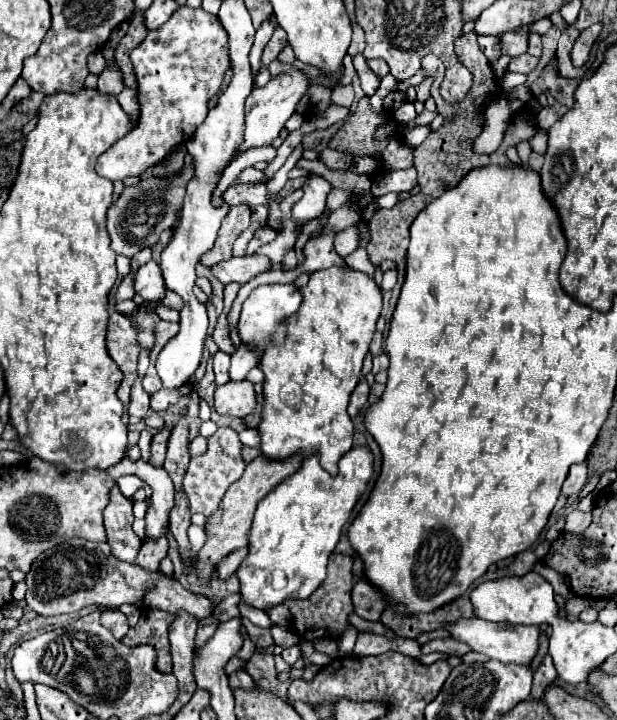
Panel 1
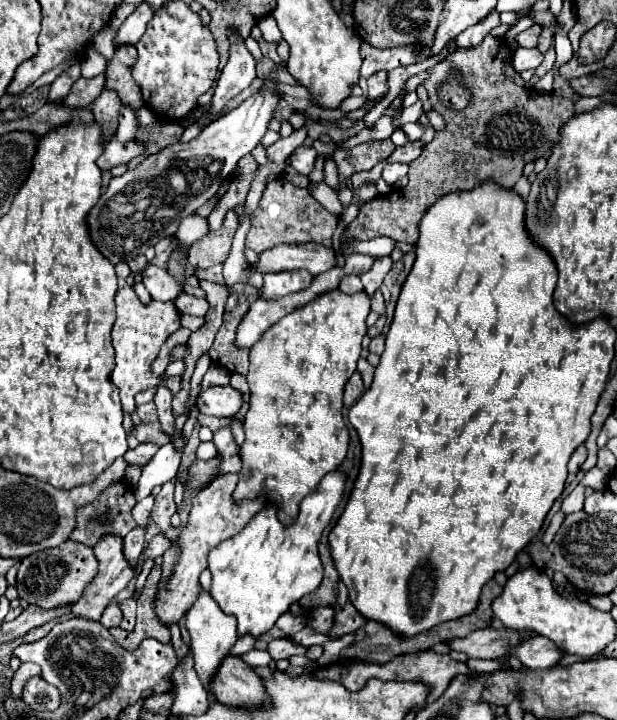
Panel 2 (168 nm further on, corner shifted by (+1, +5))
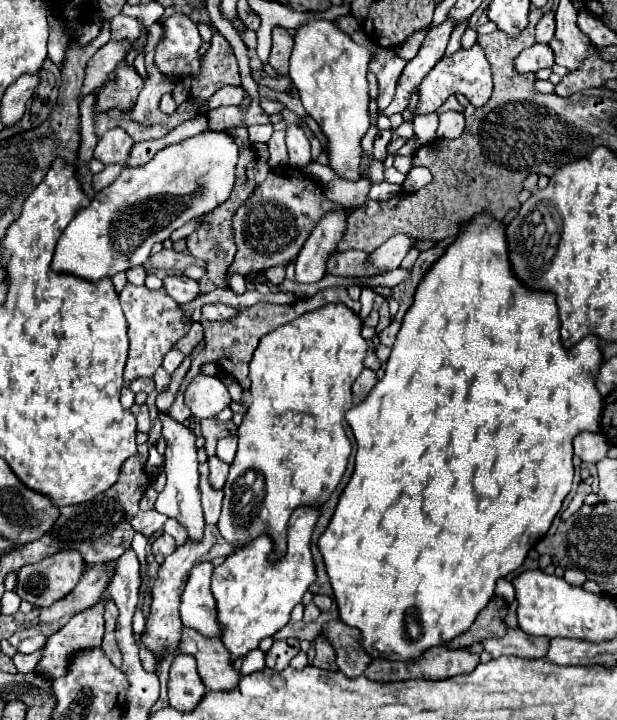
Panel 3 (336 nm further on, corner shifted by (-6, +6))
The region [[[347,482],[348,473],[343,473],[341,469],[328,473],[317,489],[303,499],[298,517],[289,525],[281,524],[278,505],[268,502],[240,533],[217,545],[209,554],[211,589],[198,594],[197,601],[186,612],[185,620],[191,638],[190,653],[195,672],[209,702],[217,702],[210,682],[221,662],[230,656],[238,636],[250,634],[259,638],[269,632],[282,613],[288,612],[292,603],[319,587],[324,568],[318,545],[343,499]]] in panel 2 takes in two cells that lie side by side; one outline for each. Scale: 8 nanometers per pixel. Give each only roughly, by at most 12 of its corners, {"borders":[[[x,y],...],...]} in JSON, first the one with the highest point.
{"borders":[[[348,473],[281,524],[268,502],[211,551],[208,592],[259,638],[324,568]],[[202,590],[186,612],[190,653],[209,702],[210,682],[237,643],[235,616]]]}

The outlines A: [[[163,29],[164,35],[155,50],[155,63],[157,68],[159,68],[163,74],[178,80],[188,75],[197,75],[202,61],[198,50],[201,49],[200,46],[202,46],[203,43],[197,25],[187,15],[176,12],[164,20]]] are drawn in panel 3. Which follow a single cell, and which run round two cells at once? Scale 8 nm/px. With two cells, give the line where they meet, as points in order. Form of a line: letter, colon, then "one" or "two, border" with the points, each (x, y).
A: one

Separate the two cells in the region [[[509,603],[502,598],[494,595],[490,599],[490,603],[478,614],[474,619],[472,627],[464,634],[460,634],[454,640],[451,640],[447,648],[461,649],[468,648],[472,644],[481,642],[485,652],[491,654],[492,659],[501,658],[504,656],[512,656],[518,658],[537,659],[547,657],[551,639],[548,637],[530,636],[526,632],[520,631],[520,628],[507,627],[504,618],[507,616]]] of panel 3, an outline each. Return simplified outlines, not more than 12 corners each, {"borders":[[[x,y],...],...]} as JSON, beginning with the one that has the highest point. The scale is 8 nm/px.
{"borders":[[[494,595],[472,627],[447,648],[500,638],[508,627],[509,603]],[[508,627],[482,645],[492,659],[547,657],[548,637]]]}

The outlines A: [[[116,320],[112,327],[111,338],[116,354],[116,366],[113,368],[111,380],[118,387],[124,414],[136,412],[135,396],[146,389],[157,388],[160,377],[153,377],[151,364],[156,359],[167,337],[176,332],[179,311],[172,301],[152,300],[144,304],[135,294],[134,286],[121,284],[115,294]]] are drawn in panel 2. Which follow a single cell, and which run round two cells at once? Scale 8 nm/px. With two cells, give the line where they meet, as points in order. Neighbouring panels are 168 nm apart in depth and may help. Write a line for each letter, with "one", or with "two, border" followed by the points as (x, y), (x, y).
A: one

